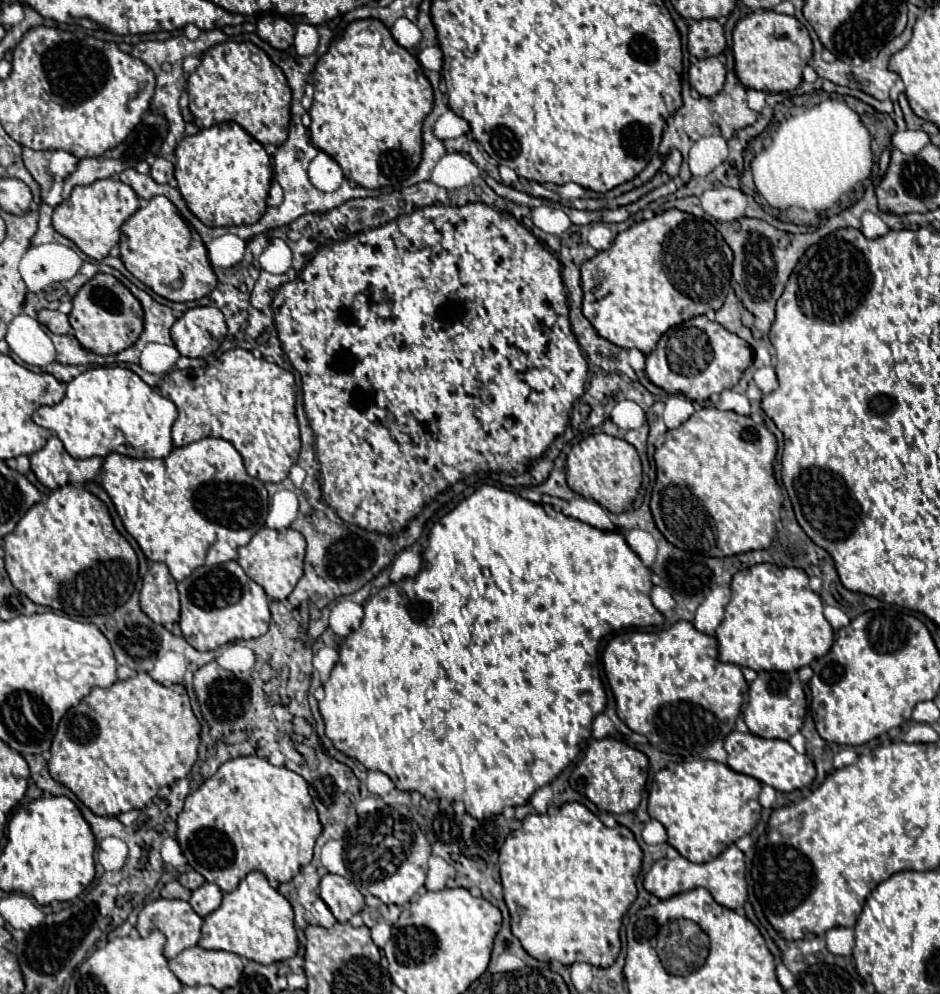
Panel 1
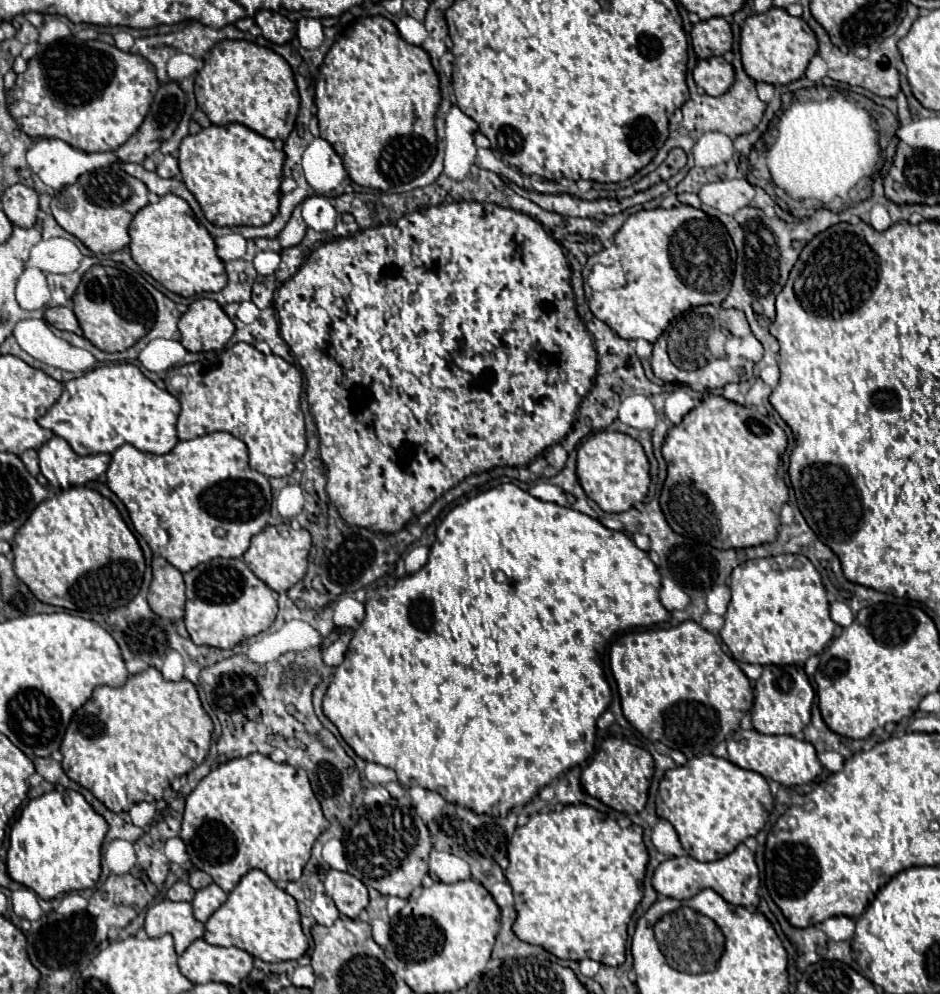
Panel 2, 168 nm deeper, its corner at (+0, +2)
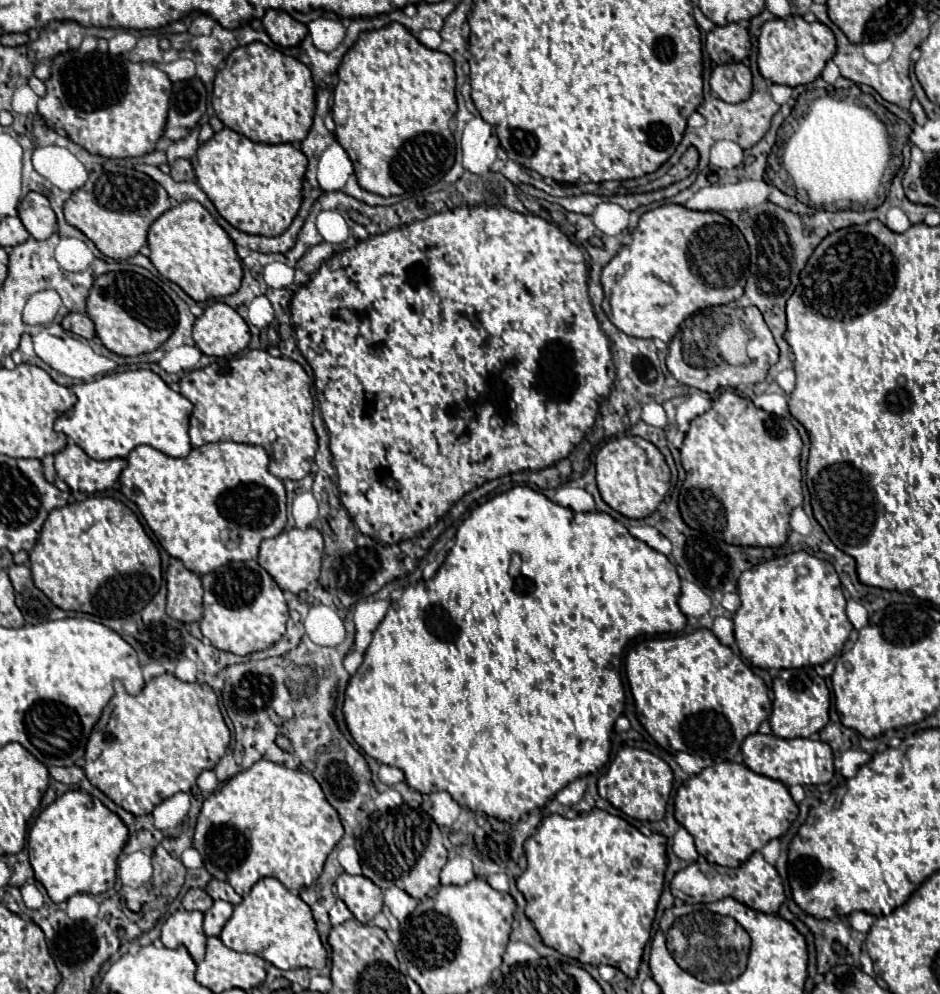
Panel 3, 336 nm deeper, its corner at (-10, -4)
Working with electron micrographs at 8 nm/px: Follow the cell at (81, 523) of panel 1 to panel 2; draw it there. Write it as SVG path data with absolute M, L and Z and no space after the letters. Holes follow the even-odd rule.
M72 486L58 496L40 502L26 524L16 532L12 540L12 552L16 576L40 602L80 612L104 614L126 606L126 602L130 602L130 598L138 594L138 586L146 570L138 540L128 530L116 506L108 498L86 486Z

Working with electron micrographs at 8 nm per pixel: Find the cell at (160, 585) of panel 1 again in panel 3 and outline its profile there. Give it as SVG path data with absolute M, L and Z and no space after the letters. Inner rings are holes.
M170 558L166 572L168 606L166 612L180 622L198 622L202 618L202 580L196 572L184 568L178 558Z

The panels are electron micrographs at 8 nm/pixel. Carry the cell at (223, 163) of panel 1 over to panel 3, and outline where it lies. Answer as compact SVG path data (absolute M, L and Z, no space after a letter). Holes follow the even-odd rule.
M222 128L198 148L192 166L198 186L214 202L220 216L246 234L278 236L300 210L308 160L294 144L260 144L230 128Z

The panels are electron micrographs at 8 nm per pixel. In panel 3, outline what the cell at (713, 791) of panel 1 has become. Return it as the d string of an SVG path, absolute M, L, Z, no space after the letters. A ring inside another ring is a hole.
M736 762L714 764L710 768L704 768L700 774L690 776L678 788L674 804L676 804L676 820L692 834L698 854L702 854L712 864L720 864L728 868L738 868L764 844L784 836L798 816L798 806L782 782L756 774L748 766Z

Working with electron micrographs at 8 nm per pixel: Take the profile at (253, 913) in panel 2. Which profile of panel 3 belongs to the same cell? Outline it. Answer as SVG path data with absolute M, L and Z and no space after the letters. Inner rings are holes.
M262 878L252 886L252 892L234 908L220 940L236 952L258 954L280 970L324 968L328 960L310 906L300 896L290 894L278 878Z

